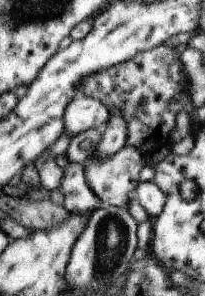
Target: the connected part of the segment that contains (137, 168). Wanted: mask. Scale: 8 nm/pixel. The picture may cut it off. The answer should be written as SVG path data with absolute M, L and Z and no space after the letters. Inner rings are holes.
M125 146L105 160L88 158L83 164L84 174L103 207L127 209L139 182L139 173L145 165L137 148Z

